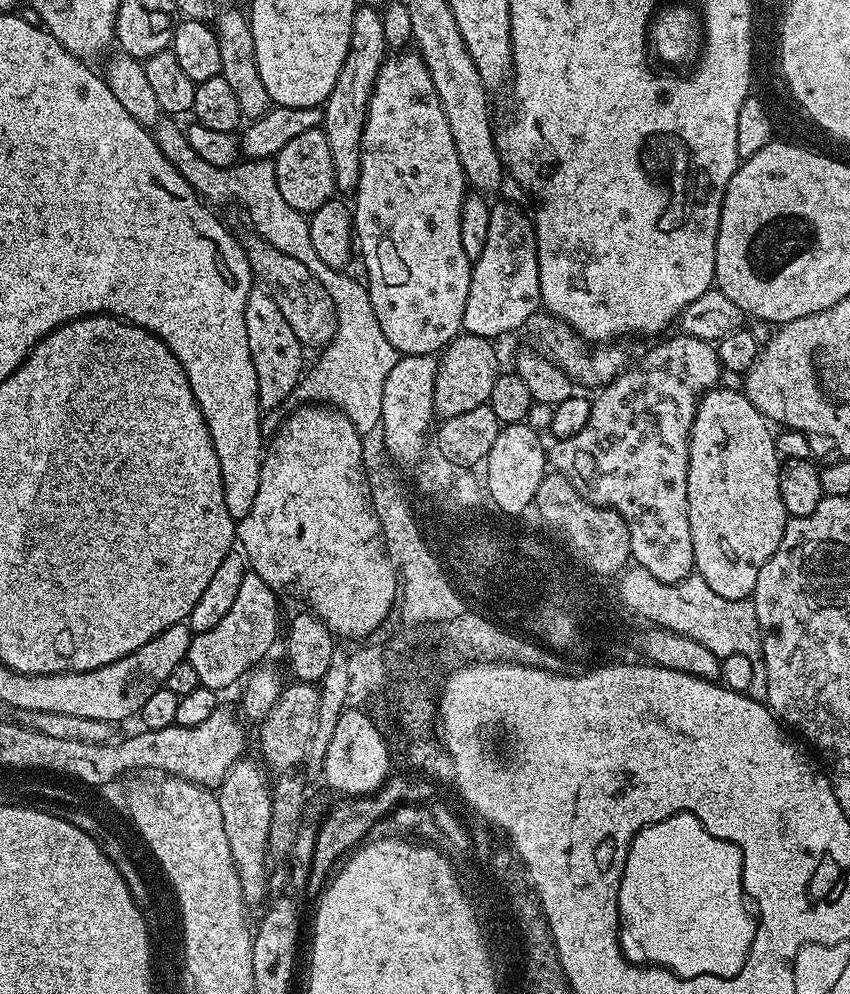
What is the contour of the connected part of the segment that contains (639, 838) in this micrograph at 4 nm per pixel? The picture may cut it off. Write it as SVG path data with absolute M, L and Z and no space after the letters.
M676 812L635 835L619 884L620 949L632 964L670 969L676 976L736 977L745 968L757 921L746 906L744 859L736 843L710 834L693 812Z

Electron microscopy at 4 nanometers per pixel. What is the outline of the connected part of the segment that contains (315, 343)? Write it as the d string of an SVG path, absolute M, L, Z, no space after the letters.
M262 238L252 240L245 247L252 273L261 287L274 298L294 336L309 349L318 350L328 345L337 332L337 312L329 292L302 262L282 253L277 247L269 246Z

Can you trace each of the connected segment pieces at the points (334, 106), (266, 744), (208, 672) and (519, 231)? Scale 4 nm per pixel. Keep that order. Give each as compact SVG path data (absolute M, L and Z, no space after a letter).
M361 3L354 14L354 22L350 22L350 46L346 50L346 62L342 62L342 70L338 70L338 82L334 82L334 90L330 90L328 99L322 105L324 109L322 129L329 140L337 193L352 194L358 186L362 170L360 139L366 122L370 94L374 90L378 70L384 64L389 52L390 45L386 39L386 29L382 26L381 9Z
M299 682L285 683L280 689L278 702L266 714L264 720L259 721L260 752L264 755L263 763L276 771L276 774L288 774L299 764L303 765L308 758L310 742L314 738L314 730L318 726L318 702L320 688L314 684Z
M248 570L245 573L224 617L213 628L197 631L192 637L187 660L198 673L201 688L223 690L231 684L239 685L263 661L260 659L271 650L276 640L277 593L266 586L256 572Z
M504 200L490 207L490 231L486 233L486 246L472 266L470 294L466 294L463 331L470 335L487 338L508 336L520 327L527 325L532 317L541 311L540 275L538 274L538 250L536 249L536 226L531 215L528 216L516 204Z

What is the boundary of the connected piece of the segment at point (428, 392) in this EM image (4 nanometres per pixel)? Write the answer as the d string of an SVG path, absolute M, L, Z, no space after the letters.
M435 355L431 356L400 356L396 361L394 370L386 374L386 386L382 386L382 418L380 428L384 432L384 448L388 451L391 460L402 468L417 469L421 465L430 444L430 436L434 428L434 417L436 416L434 392L435 378L439 372L440 361Z

